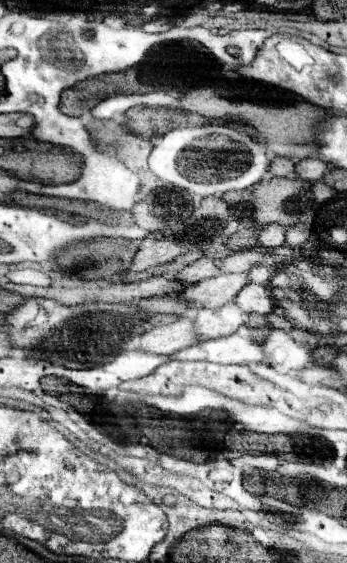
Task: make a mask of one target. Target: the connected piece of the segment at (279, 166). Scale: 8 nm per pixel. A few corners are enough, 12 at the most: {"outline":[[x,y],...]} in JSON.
{"outline":[[275,158],[269,164],[273,176],[293,176],[289,158]]}

